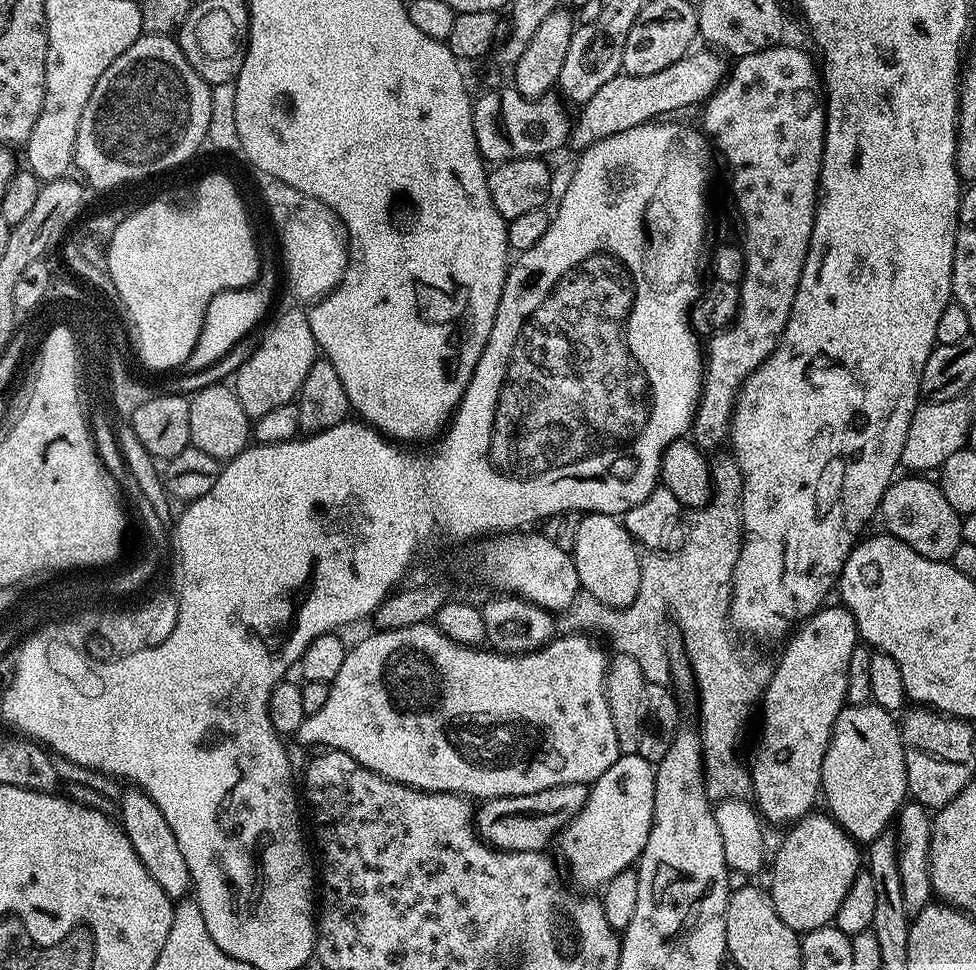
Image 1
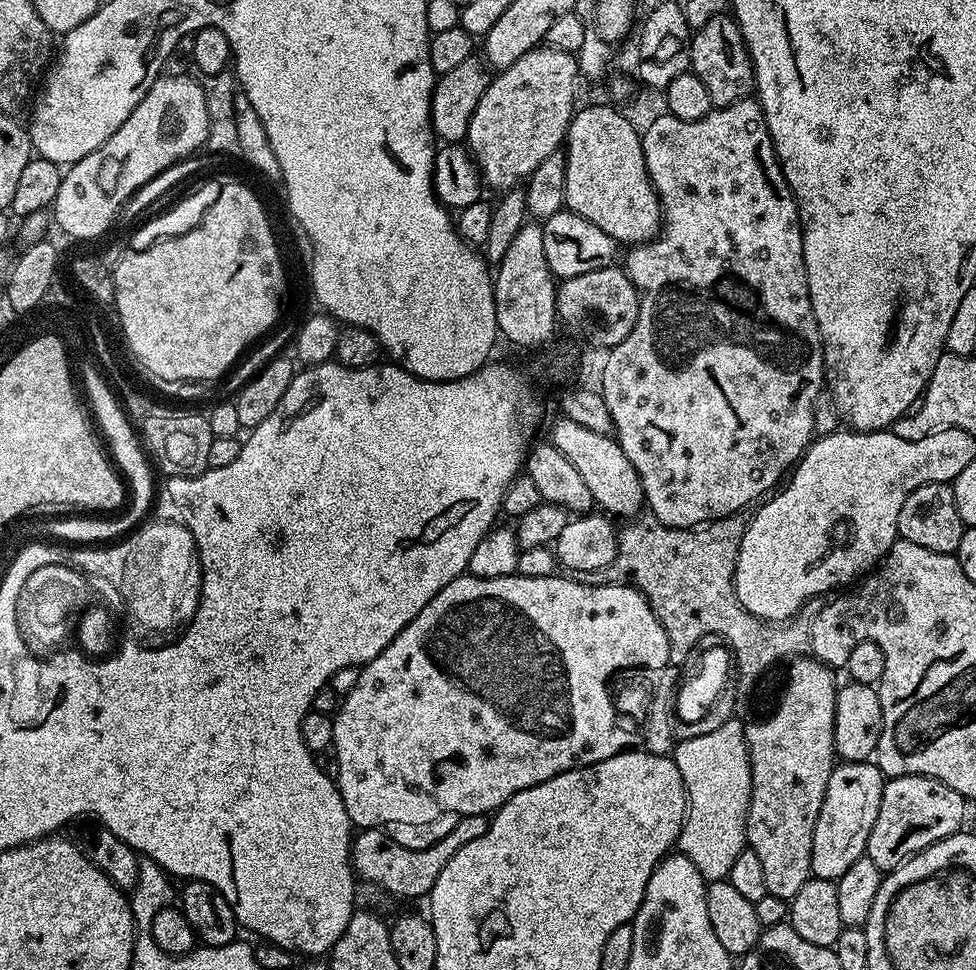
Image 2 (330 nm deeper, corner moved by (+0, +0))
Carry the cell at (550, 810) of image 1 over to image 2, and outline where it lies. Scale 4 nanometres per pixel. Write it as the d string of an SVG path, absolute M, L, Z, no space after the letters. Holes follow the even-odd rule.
M487 815L459 817L455 821L457 824L441 840L434 841L429 848L407 848L404 844L395 844L384 833L387 831L383 827L365 828L355 833L350 863L361 881L369 880L370 883L385 888L392 896L427 897L434 882L438 882L438 874L442 874L446 862L450 862L450 858L454 858L454 854L458 854L458 850L462 850L466 842L482 838L482 834L486 834L488 829L488 821Z

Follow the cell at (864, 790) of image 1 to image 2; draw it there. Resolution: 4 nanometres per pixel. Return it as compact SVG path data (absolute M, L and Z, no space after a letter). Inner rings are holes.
M849 760L833 767L826 798L822 798L822 810L814 826L812 876L815 879L838 881L860 856L867 853L870 830L874 830L878 806L882 806L885 783L884 773L868 760Z

